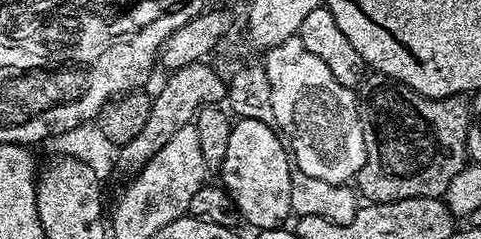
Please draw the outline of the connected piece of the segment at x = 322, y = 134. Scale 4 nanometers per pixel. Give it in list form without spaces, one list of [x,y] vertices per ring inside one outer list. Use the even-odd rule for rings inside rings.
[[[299,38],[268,48],[264,55],[267,81],[271,81],[275,124],[291,148],[295,166],[303,169],[307,177],[319,177],[319,181],[348,184],[356,180],[359,169],[365,164],[365,142],[354,88],[339,85],[331,69],[327,69],[315,53],[307,53]]]

